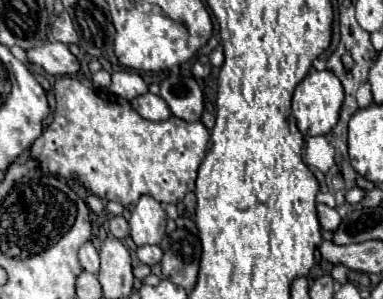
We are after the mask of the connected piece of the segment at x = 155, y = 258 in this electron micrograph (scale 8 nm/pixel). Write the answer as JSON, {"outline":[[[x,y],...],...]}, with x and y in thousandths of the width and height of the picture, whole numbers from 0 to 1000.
{"outline":[[[360,823],[360,829],[355,829],[355,856],[360,856],[360,870],[366,870],[371,883],[402,890],[402,883],[418,876],[423,836],[418,836],[418,823]]]}

